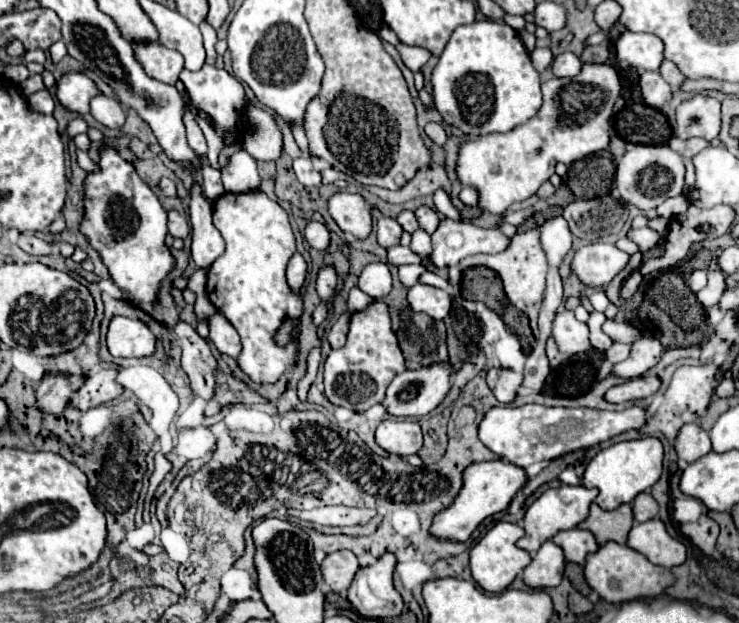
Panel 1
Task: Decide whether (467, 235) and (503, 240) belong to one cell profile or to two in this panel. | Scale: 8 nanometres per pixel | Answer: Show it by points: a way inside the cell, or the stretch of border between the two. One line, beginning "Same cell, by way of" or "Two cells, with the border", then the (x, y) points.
Same cell, by way of (485, 234)

